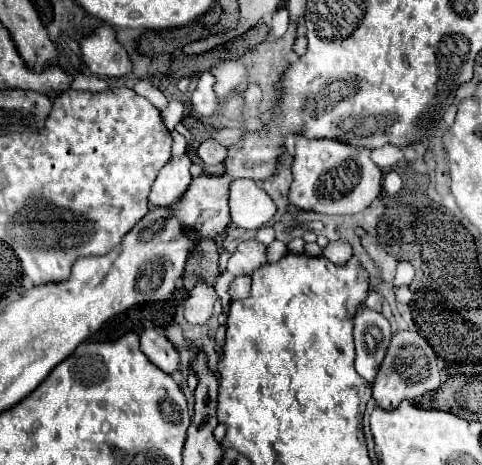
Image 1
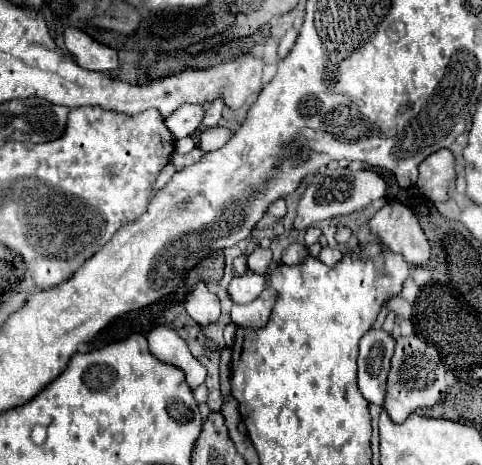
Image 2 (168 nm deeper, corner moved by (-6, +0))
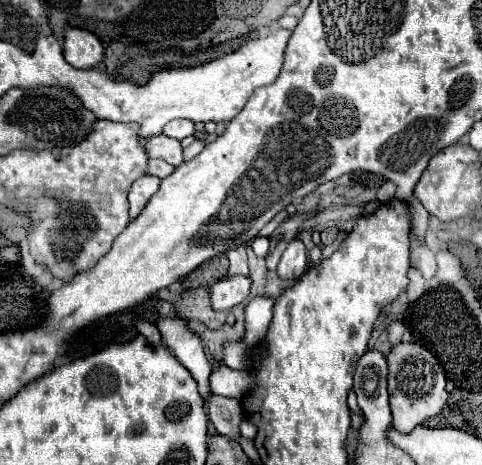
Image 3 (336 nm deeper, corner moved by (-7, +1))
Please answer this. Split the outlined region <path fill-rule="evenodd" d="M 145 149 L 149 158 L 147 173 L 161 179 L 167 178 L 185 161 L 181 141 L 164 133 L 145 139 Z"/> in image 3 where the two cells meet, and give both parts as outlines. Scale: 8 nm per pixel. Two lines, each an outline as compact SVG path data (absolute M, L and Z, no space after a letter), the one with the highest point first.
M164 133L145 139L145 149L149 159L161 159L171 166L180 166L185 161L181 141Z
M149 159L147 173L158 178L167 178L174 172L175 166L171 166L168 162L161 159Z

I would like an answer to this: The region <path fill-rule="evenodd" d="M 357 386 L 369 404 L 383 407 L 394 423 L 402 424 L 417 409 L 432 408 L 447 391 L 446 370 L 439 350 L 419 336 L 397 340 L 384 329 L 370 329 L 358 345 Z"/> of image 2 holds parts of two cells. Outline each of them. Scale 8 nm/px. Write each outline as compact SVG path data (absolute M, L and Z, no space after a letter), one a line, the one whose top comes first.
M370 329L358 345L357 386L369 404L383 407L396 339L384 329Z
M419 336L402 337L396 340L394 347L393 358L390 362L390 371L388 374L388 381L386 383L386 396L383 410L389 414L394 423L402 424L411 414L415 413L417 409L432 408L435 404L444 399L445 391L447 391L447 379L445 375L449 374L441 360L439 350L426 340L422 340Z

